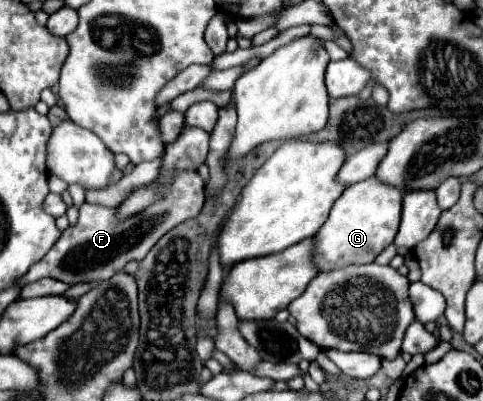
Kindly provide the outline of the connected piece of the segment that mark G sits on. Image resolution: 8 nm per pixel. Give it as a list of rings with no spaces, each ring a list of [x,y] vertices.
[[[374,177],[346,187],[344,193],[336,199],[326,223],[312,237],[314,239],[312,261],[318,267],[318,271],[328,273],[348,265],[374,263],[374,259],[390,243],[394,243],[400,223],[400,211],[402,211],[402,191],[392,189],[390,185],[384,185]]]

